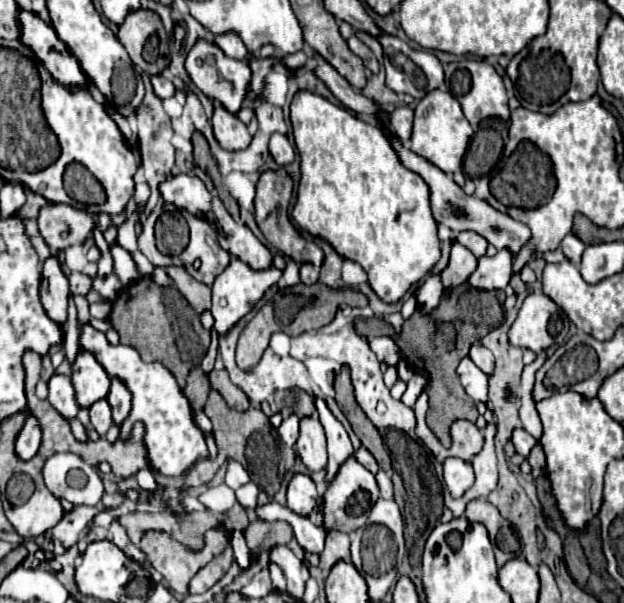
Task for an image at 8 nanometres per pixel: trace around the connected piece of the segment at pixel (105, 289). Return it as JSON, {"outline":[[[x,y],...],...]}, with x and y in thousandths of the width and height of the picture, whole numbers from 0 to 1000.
{"outline":[[[175,456],[175,459],[168,459],[168,463],[152,459],[152,466],[149,466],[149,479],[159,483],[168,496],[188,496],[194,476],[197,476],[197,473],[194,473],[194,466],[191,466],[188,456]]]}

